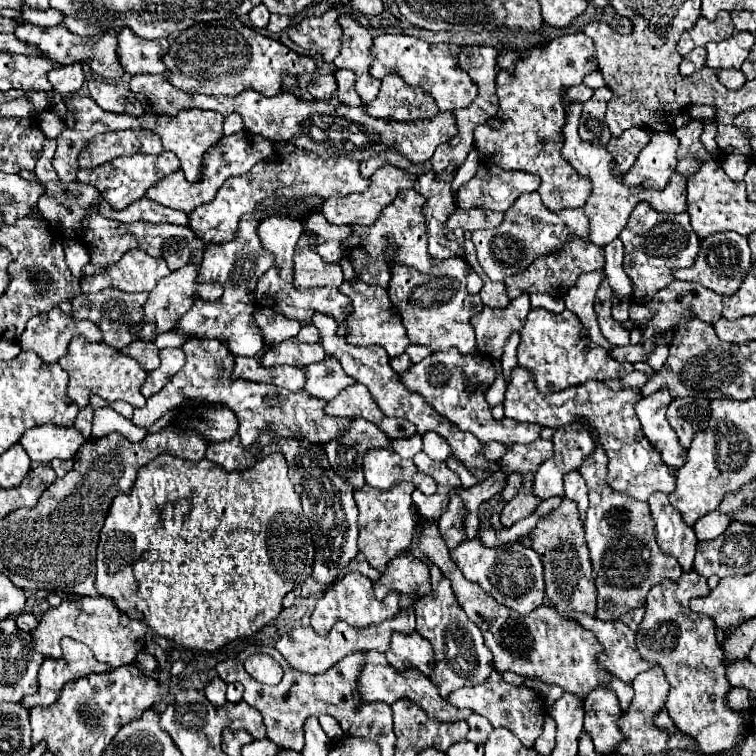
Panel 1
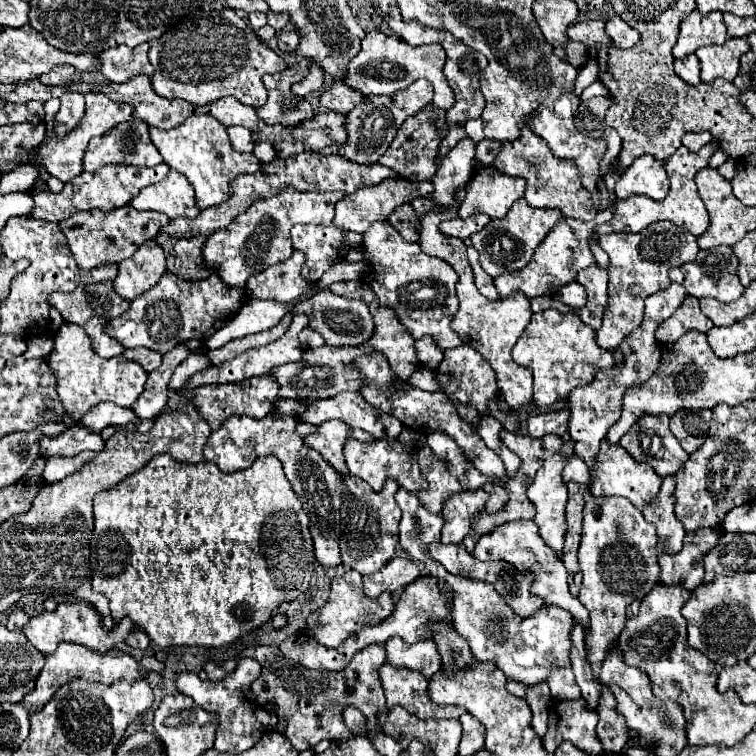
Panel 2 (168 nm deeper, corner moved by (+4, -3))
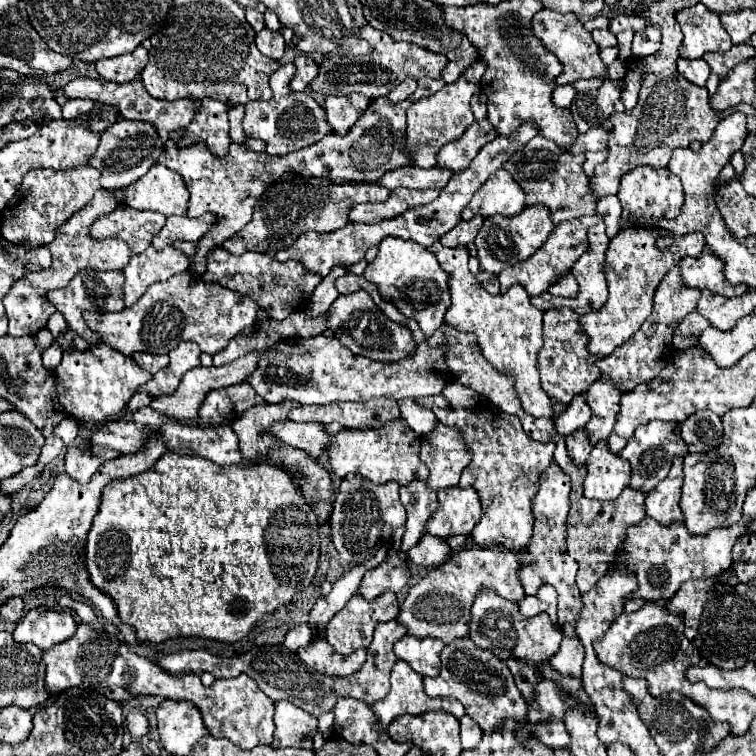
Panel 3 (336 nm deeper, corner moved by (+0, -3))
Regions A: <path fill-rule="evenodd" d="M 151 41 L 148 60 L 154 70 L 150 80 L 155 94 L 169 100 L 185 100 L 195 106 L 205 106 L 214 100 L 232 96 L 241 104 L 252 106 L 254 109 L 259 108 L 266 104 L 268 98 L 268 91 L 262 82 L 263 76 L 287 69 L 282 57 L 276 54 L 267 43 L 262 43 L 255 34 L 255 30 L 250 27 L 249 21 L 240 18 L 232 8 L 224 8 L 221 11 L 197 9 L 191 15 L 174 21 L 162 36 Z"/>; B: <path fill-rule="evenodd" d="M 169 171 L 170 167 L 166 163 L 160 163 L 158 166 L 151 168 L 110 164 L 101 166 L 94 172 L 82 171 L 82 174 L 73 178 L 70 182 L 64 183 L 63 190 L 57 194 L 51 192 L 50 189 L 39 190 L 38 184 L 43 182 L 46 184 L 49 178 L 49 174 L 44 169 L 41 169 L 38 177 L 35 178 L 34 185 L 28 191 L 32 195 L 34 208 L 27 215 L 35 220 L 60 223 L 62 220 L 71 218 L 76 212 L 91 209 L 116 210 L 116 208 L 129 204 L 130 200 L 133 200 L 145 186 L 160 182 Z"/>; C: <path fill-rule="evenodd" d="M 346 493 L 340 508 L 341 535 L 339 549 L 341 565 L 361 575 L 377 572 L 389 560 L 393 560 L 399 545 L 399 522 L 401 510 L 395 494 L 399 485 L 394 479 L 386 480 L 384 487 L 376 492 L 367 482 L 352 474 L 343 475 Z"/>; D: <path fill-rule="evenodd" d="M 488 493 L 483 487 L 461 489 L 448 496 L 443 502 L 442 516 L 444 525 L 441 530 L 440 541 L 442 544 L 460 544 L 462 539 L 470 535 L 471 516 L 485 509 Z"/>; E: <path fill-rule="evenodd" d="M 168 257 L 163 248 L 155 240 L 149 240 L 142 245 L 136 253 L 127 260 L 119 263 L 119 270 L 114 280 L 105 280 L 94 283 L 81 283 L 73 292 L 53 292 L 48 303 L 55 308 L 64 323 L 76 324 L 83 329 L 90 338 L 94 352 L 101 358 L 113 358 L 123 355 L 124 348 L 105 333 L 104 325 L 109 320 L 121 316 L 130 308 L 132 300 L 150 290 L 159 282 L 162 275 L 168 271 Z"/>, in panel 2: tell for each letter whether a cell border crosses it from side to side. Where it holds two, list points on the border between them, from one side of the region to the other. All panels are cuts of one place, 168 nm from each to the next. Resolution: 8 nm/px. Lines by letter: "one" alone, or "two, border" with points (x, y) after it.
A: one
B: one
C: one
D: one
E: two, border (113, 281), (112, 287), (130, 302)

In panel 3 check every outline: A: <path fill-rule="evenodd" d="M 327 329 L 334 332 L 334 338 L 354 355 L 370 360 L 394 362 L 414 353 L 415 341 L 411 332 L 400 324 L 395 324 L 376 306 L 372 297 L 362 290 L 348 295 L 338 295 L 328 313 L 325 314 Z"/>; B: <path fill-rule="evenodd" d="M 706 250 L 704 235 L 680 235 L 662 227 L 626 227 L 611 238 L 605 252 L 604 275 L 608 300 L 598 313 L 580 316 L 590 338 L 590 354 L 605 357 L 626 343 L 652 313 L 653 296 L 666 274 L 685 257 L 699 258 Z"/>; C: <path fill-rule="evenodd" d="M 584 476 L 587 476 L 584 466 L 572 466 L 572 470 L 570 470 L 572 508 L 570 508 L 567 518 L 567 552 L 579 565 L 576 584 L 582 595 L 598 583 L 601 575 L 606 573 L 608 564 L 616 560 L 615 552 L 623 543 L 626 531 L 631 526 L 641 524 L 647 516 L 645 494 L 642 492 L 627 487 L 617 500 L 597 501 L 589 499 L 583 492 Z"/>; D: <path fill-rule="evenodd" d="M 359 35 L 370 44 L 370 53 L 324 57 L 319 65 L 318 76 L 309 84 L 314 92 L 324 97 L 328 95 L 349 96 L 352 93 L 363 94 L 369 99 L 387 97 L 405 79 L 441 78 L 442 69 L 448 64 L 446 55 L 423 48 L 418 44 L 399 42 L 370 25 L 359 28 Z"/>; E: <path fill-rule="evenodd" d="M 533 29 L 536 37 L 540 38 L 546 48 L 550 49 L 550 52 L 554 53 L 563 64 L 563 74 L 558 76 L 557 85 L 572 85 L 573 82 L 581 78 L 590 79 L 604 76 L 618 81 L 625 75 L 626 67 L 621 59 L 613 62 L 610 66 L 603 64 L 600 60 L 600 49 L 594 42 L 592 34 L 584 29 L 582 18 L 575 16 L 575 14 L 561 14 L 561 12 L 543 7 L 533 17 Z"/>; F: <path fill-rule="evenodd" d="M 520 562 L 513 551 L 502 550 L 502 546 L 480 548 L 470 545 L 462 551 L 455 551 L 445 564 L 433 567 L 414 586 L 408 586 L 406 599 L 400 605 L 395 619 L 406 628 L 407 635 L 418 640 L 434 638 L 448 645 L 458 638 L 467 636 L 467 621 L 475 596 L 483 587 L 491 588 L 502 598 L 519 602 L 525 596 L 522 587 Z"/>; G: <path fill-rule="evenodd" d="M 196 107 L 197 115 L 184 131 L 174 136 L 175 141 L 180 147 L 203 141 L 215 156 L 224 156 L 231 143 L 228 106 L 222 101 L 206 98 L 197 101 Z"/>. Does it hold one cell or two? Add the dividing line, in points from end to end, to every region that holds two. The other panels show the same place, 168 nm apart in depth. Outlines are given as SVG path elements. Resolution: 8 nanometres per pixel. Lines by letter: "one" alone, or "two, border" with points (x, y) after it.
A: one
B: one
C: one
D: one
E: one
F: one
G: one

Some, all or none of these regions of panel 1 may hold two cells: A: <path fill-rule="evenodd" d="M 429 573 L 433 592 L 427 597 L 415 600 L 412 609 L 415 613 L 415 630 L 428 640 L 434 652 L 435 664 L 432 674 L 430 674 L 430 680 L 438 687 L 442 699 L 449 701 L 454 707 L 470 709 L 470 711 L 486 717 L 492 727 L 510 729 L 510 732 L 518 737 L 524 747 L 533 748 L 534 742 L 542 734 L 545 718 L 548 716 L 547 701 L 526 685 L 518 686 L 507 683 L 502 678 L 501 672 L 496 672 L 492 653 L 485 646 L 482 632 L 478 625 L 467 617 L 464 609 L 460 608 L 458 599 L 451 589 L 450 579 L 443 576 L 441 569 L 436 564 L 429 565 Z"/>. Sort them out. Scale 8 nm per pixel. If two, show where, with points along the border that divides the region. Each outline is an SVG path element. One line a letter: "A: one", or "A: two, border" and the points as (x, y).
A: two, border (495, 672), (492, 672), (479, 684), (457, 688), (449, 695), (449, 700)

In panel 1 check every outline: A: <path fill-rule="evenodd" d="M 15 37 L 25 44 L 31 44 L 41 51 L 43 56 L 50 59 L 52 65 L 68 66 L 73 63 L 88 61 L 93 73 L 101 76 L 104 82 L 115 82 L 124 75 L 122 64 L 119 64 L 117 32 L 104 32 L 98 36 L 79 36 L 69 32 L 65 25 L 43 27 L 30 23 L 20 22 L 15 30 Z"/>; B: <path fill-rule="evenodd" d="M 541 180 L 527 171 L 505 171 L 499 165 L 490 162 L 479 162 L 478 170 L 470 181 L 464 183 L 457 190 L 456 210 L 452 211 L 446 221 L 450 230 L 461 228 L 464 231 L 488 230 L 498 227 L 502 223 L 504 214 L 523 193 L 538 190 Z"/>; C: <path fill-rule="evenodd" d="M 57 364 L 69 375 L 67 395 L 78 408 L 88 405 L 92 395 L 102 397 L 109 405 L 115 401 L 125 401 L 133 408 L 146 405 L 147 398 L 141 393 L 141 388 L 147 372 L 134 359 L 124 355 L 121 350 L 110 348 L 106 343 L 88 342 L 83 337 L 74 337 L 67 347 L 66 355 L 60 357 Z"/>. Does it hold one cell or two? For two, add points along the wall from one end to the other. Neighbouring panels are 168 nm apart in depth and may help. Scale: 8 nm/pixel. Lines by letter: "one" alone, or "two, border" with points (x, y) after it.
A: one
B: two, border (457, 206), (461, 208), (479, 206), (502, 212)
C: one

